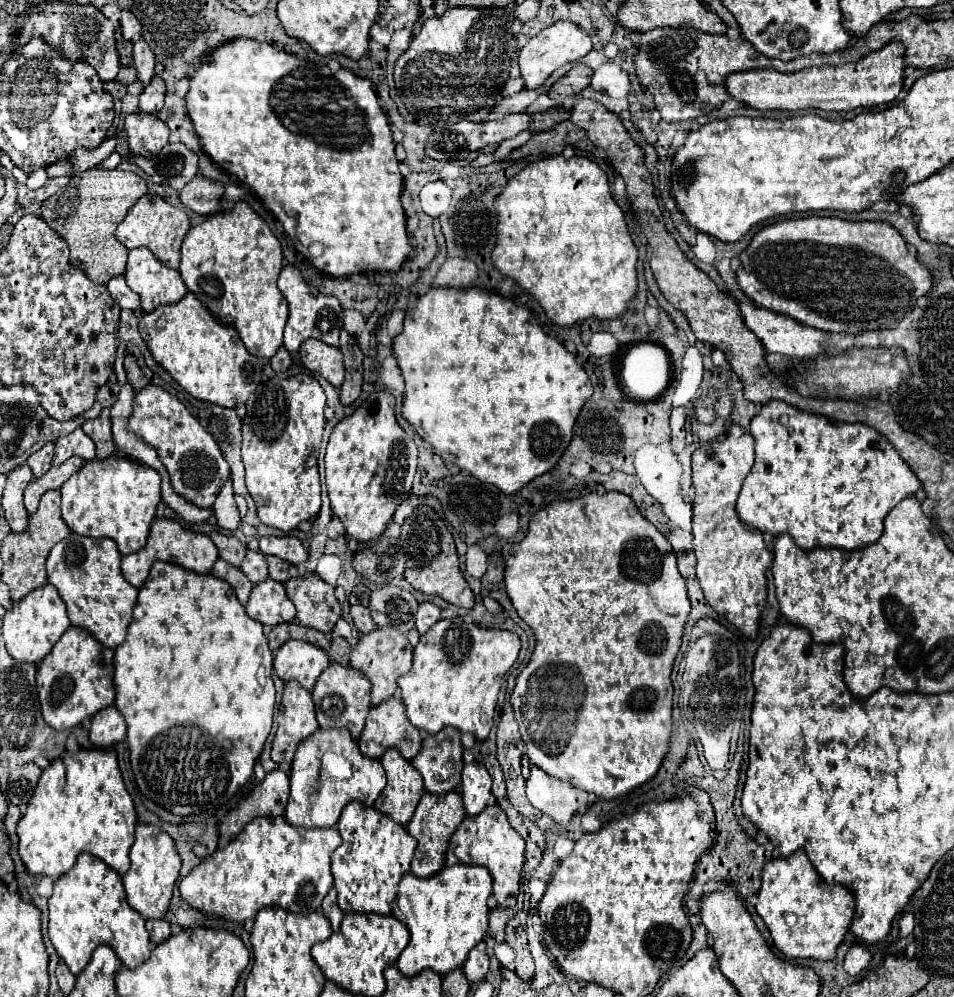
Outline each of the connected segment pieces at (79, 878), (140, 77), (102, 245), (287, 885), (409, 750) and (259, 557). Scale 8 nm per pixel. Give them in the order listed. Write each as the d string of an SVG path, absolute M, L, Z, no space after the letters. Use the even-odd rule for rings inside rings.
M81 853L77 857L77 863L71 867L71 871L67 871L65 875L61 875L55 881L55 891L49 897L49 939L73 975L79 975L83 971L83 967L89 963L89 959L93 955L93 949L99 947L101 943L109 945L119 955L121 963L127 969L135 969L135 967L143 965L151 955L145 919L133 907L129 907L129 903L125 899L121 875L117 871L113 871L107 863L103 863L101 859L97 859L95 855L89 855L89 853Z
M139 39L133 47L133 67L137 69L137 81L143 87L147 87L149 81L153 79L153 75L155 75L155 71L153 71L155 55L151 53L149 45L143 39Z
M61 160L47 167L49 175L71 175L67 187L51 195L43 207L41 217L49 227L67 241L71 251L71 263L81 267L81 271L93 281L107 285L109 279L125 273L127 249L117 241L115 229L125 219L127 211L137 203L139 197L147 193L145 179L127 171L107 171L107 169L87 169L73 175L73 165L69 160Z
M257 817L253 819L249 825L245 825L245 829L241 831L241 835L237 835L225 849L217 849L209 859L205 859L205 863L201 863L199 867L195 867L193 873L189 873L185 879L181 879L179 883L179 891L183 901L187 901L193 909L209 915L209 917L221 917L221 919L229 919L235 923L245 923L249 919L253 919L261 909L265 907L281 907L285 911L291 913L311 913L311 911L319 911L323 897L329 893L329 889L333 887L333 875L331 875L331 853L341 845L341 835L335 827L329 829L305 829L305 827L293 827L289 825L283 817Z
M391 697L385 703L381 703L377 707L371 707L371 711L367 715L365 729L363 729L357 745L359 745L359 751L365 757L371 757L371 759L379 759L381 757L381 747L383 747L383 749L397 749L407 761L411 761L421 749L421 733L419 733L417 727L413 727L409 723L409 719L405 715L403 701L397 699L397 697Z
M247 551L245 555L245 561L241 565L241 571L249 577L251 583L261 583L265 581L269 575L267 575L267 559L261 551Z

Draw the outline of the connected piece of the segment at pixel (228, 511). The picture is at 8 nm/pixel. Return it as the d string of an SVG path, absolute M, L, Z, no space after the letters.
M227 481L227 485L221 489L221 493L217 495L217 501L213 505L213 511L217 515L217 521L223 529L229 531L236 530L240 523L241 517L235 505L235 499L233 499L233 487L231 487L231 481Z

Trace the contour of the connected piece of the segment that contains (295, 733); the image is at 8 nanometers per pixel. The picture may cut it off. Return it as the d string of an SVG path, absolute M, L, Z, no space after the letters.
M297 681L285 683L281 707L277 713L277 733L271 747L271 759L277 765L291 765L299 741L307 739L317 729L319 725L315 719L311 693L305 691Z

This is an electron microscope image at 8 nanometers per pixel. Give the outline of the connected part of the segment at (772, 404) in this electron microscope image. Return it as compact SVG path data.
M773 399L759 409L749 427L755 437L755 465L741 487L737 513L743 523L759 531L791 535L801 549L839 547L851 551L875 543L883 533L885 515L921 487L889 439L869 425L831 421Z

